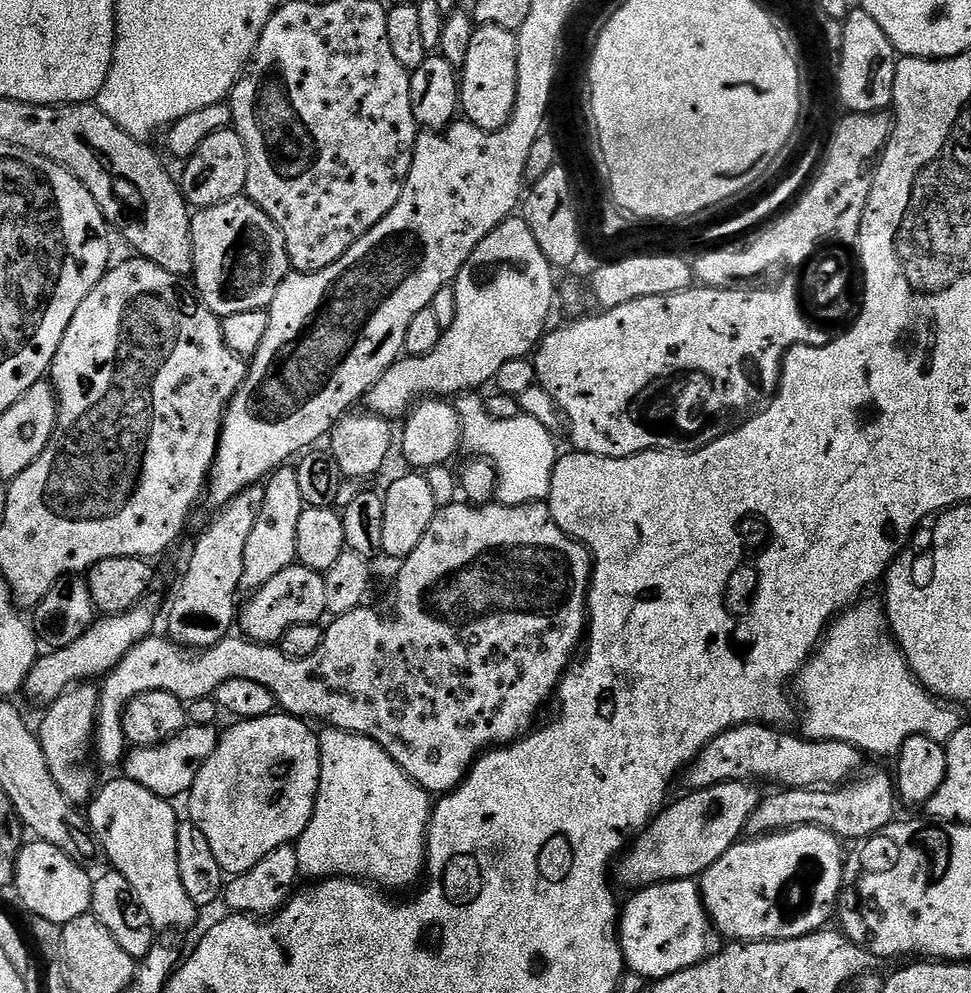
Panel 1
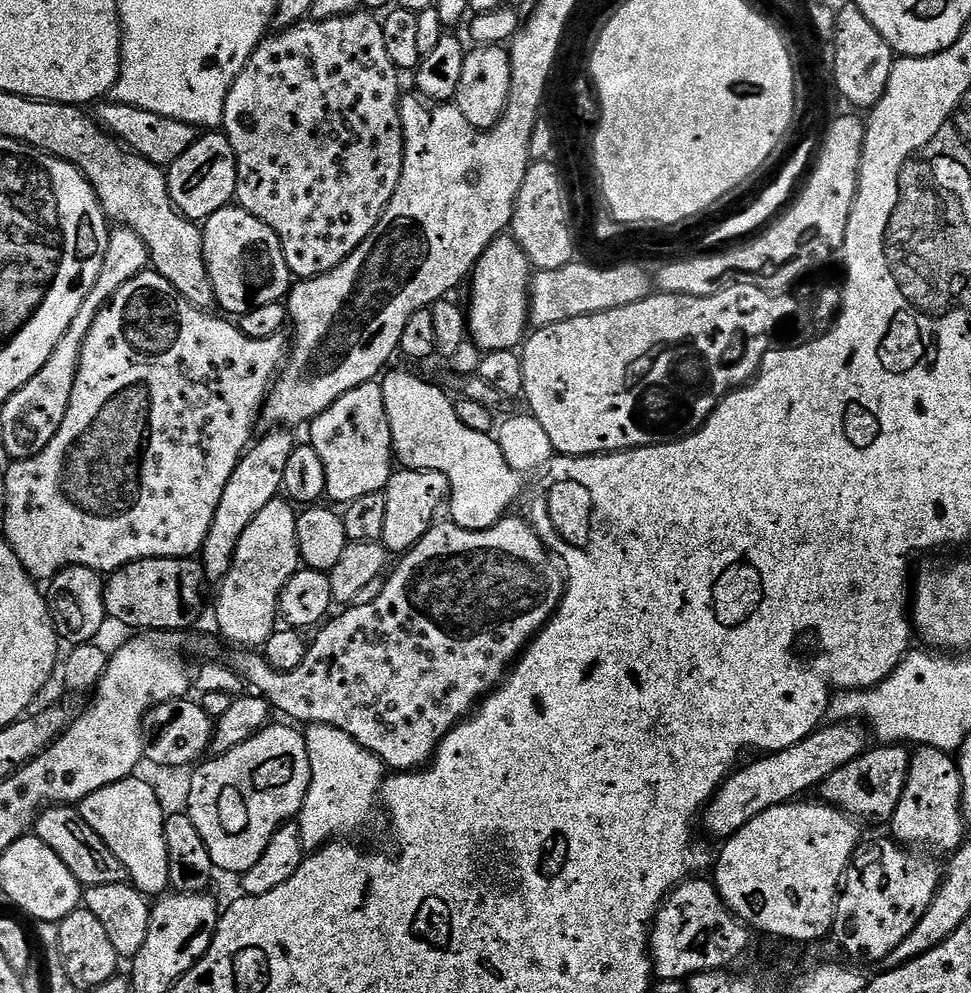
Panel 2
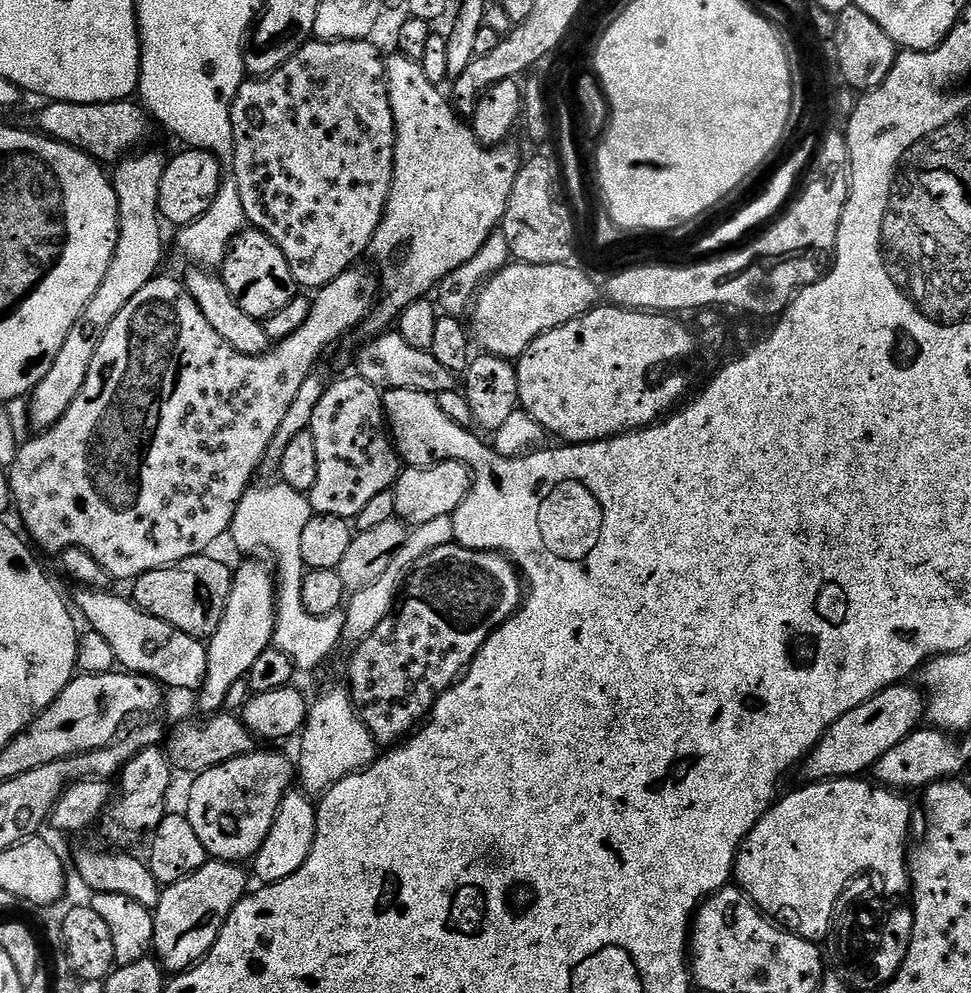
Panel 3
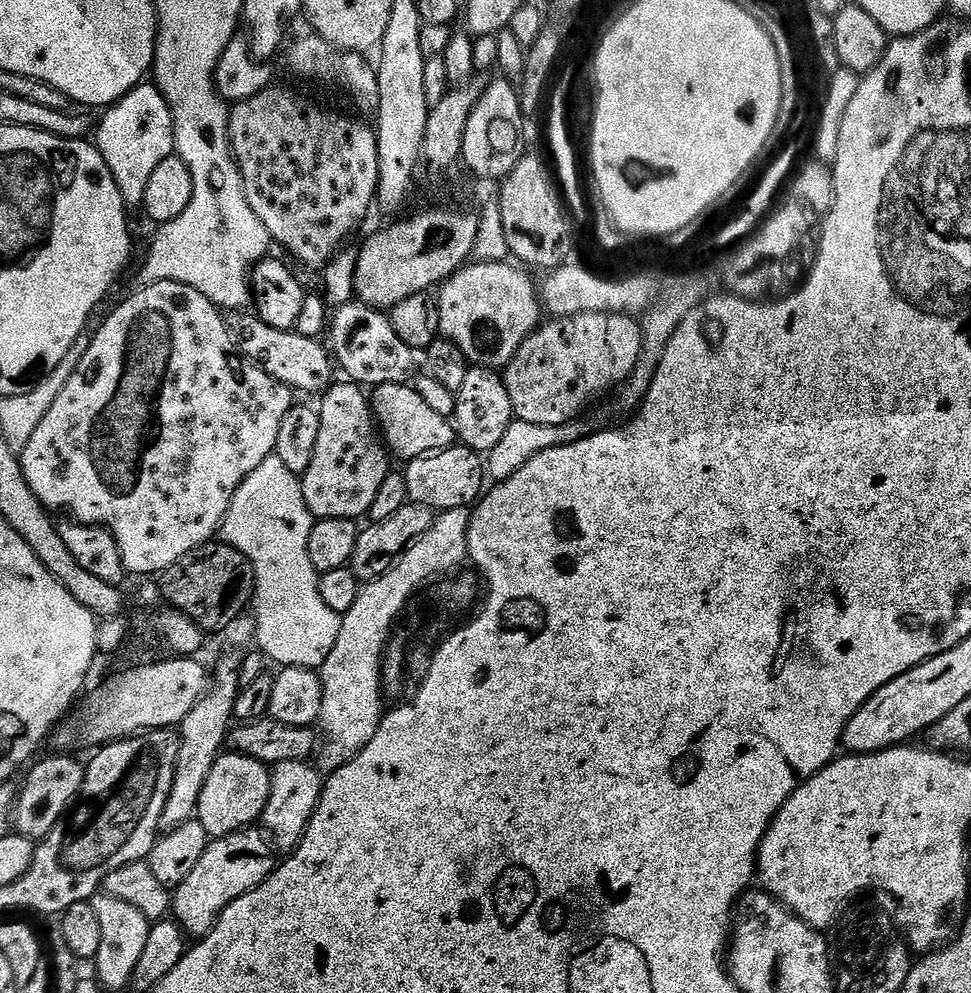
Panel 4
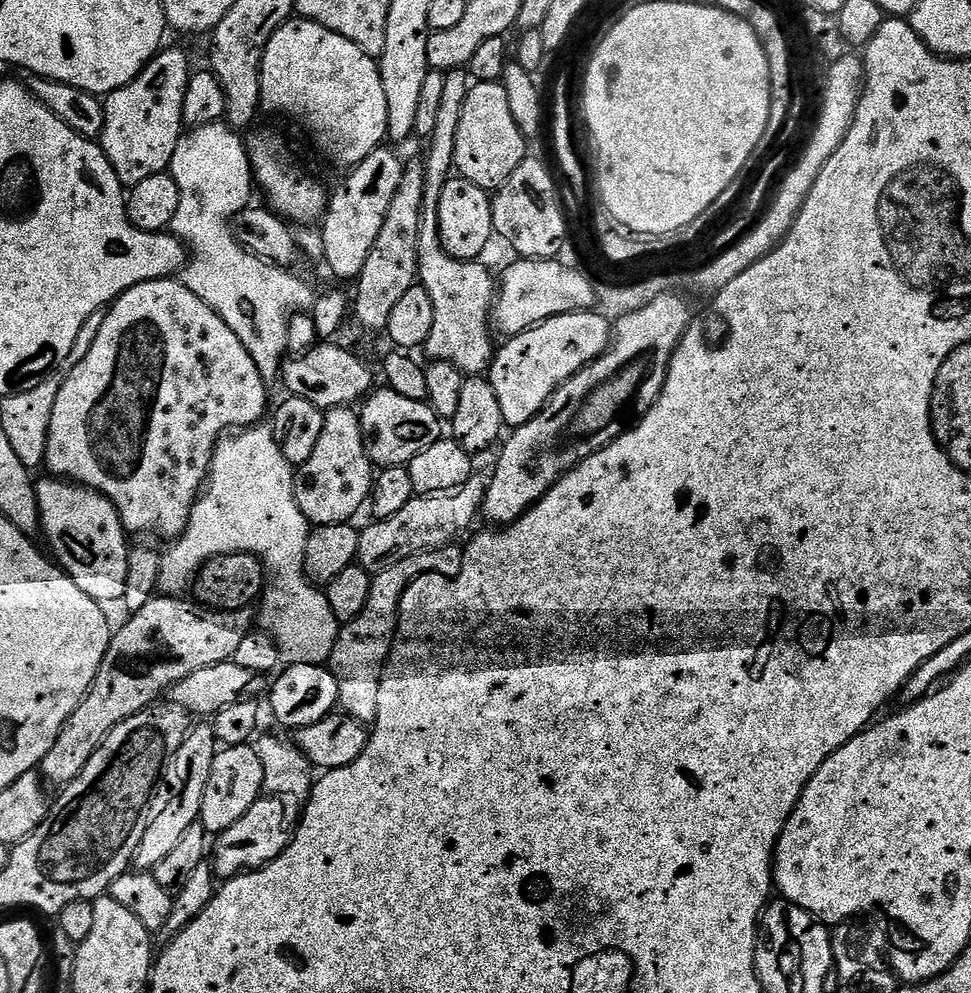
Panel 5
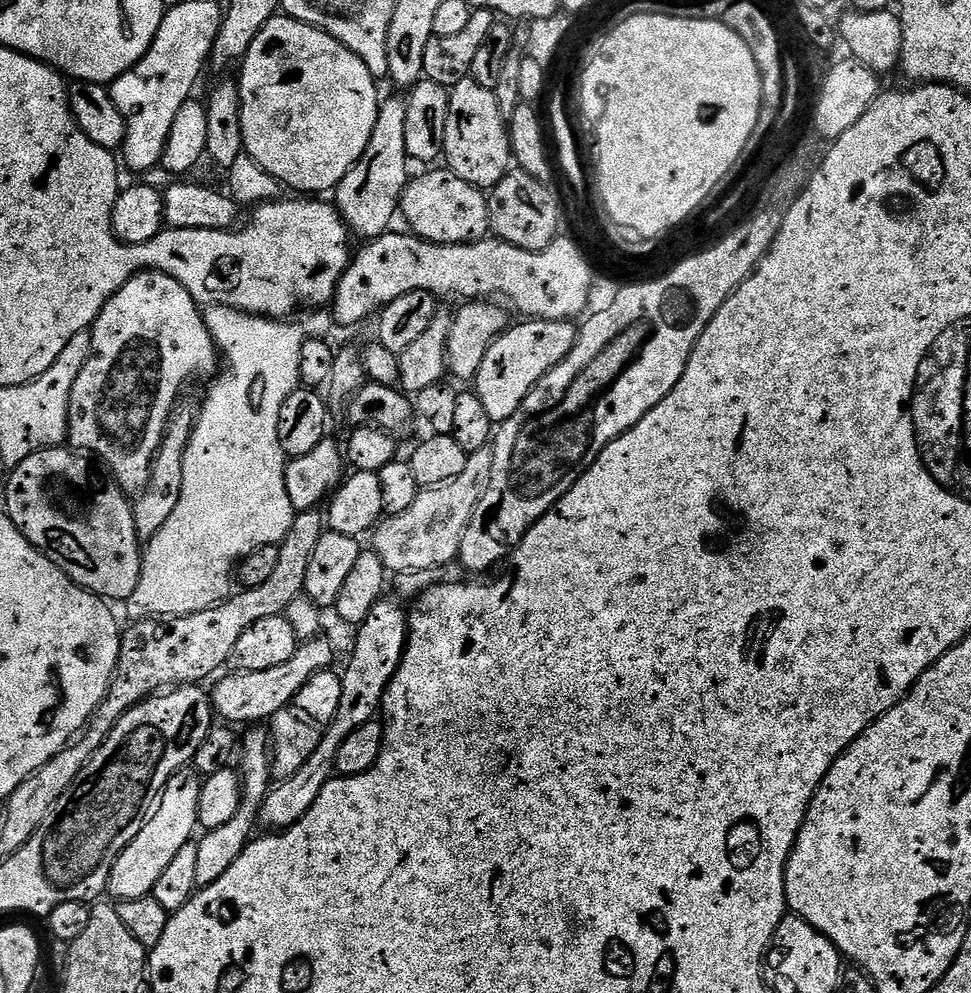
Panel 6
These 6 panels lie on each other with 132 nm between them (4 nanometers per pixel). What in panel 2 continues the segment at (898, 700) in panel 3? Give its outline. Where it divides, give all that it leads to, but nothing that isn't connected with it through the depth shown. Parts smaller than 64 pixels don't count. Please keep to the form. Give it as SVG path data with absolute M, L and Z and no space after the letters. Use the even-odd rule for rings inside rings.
M832 722L809 734L802 742L781 752L761 755L753 764L737 767L720 785L716 795L708 801L702 812L702 828L719 842L727 841L742 826L746 826L758 814L779 804L795 801L803 792L819 789L820 783L834 770L842 770L846 762L854 762L870 747L870 732L860 722Z

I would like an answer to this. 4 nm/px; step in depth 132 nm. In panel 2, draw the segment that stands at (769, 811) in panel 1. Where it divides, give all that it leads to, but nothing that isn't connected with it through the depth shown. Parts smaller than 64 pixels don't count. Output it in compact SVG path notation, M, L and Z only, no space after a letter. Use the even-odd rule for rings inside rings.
M898 744L869 747L868 751L863 752L858 758L854 758L854 762L846 762L846 766L842 766L842 770L834 770L834 774L830 774L830 778L826 778L820 783L819 799L861 821L891 821L894 810L898 810L898 802L902 798L902 790L906 786L909 759L909 749Z

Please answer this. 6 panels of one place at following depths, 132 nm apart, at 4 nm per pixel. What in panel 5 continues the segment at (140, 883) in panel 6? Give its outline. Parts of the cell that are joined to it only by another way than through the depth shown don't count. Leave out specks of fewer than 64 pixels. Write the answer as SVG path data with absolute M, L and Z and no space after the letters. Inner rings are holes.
M211 726L193 727L188 737L178 746L175 756L168 762L164 775L152 797L148 809L146 834L136 851L135 867L140 870L151 870L174 850L190 826L197 824L202 810L202 798L206 794L206 782L210 782L210 770L214 767L214 758L218 751L218 741Z

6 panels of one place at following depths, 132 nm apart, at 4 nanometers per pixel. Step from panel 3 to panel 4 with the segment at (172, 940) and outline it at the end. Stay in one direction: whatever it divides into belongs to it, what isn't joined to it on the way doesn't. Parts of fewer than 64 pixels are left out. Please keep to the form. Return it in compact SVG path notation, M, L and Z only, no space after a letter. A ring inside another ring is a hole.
M256 826L244 828L229 836L215 837L209 843L206 854L202 854L198 866L194 866L194 871L186 878L186 882L182 882L174 890L170 912L176 923L184 929L189 937L203 938L216 925L218 918L224 913L230 902L234 902L238 898L242 898L242 894L254 890L271 872L276 871L278 859L276 860L275 855L277 856L277 853L274 851L271 839Z

